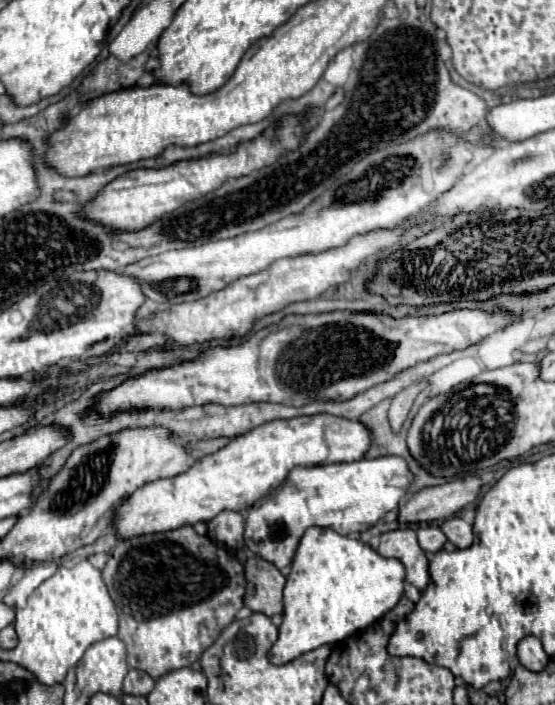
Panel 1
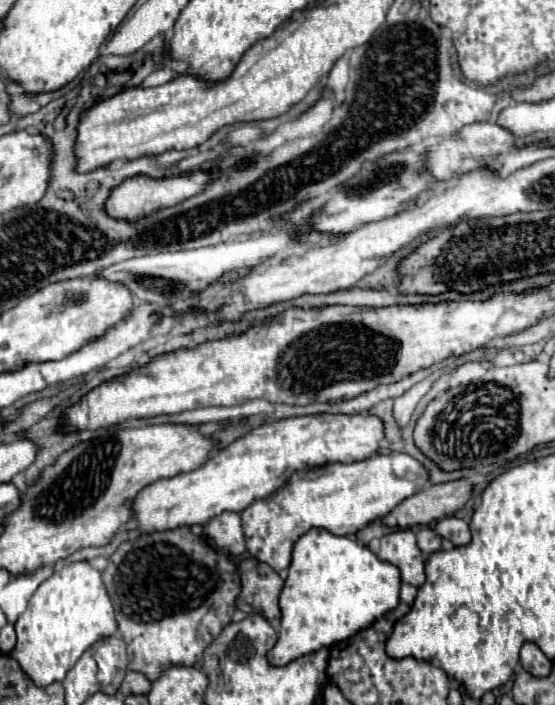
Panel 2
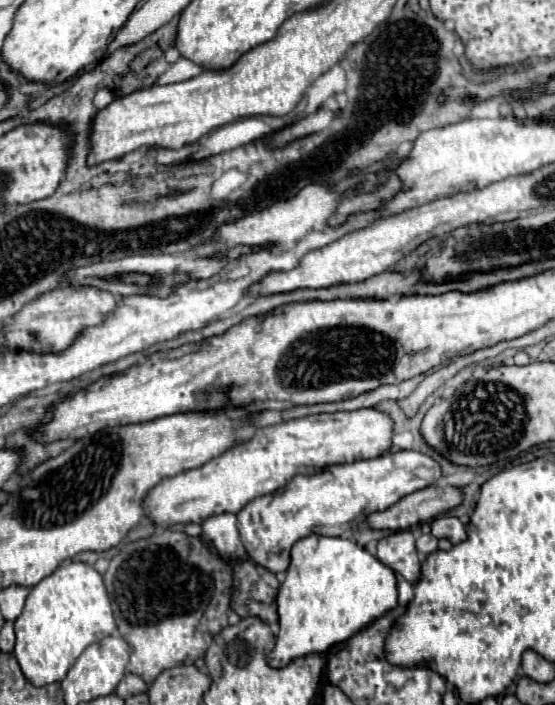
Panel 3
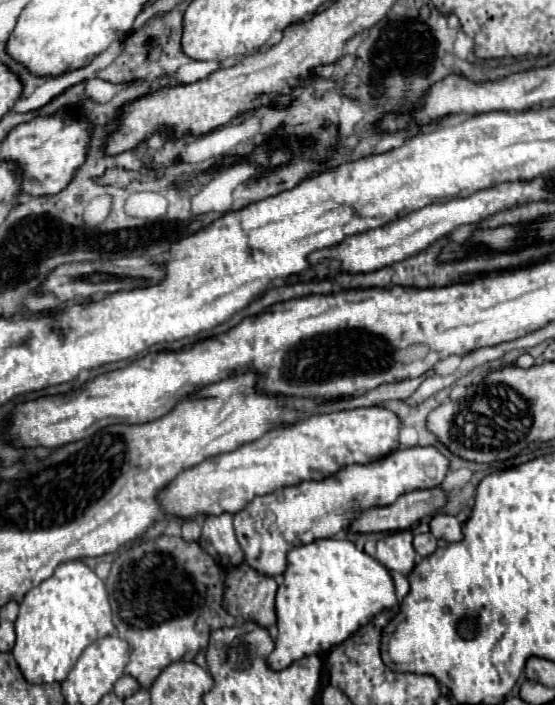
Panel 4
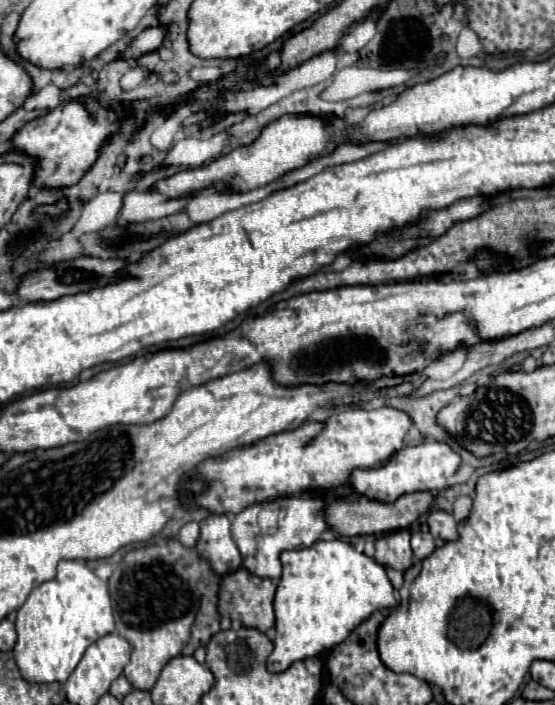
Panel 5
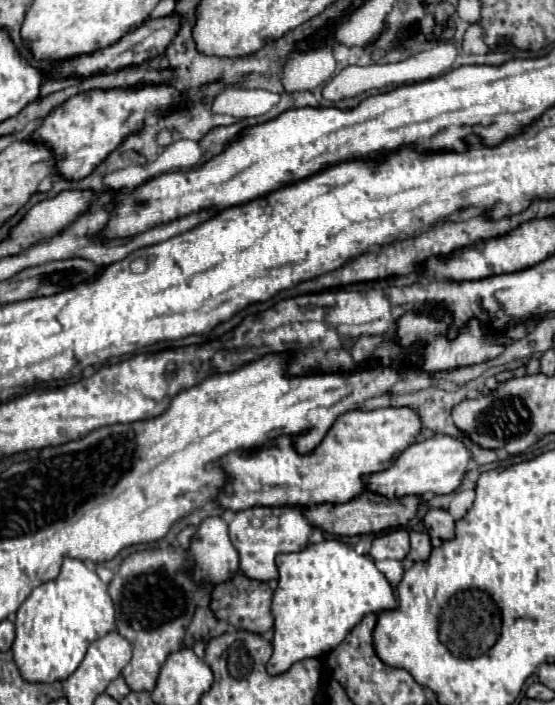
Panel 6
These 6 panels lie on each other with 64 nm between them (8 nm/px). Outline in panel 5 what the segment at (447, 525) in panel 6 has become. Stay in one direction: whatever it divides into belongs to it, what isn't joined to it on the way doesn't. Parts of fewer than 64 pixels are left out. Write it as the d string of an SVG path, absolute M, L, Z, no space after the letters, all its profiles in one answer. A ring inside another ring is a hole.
M432 510L428 516L428 526L430 526L430 534L434 538L442 538L442 540L456 540L458 538L456 520L452 514L448 514L444 510Z

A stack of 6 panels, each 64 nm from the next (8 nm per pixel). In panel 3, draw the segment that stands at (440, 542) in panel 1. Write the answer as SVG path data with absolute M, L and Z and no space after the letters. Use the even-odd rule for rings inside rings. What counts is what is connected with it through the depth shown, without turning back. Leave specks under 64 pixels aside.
M420 534L418 538L416 538L416 550L420 552L420 554L430 554L430 552L434 552L438 548L438 540L432 536L432 534Z

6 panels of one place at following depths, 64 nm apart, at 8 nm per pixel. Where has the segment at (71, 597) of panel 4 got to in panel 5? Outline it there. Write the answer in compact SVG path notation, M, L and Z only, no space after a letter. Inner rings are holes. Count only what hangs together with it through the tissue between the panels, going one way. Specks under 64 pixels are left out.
M62 560L56 578L36 586L16 612L18 640L14 658L20 674L28 682L66 682L82 660L86 648L98 638L114 632L112 600L108 584L92 568L78 560Z

